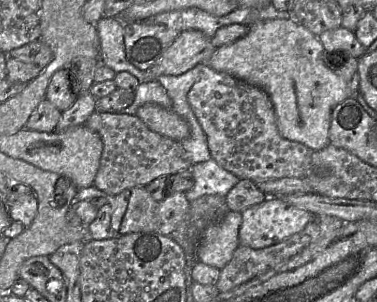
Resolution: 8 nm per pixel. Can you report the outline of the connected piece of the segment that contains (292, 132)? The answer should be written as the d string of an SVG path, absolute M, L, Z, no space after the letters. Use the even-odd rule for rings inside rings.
M270 19L249 25L244 37L216 48L207 64L217 72L227 73L266 92L274 107L276 126L280 136L301 143L312 151L317 151L330 144L329 127L333 108L349 98L345 81L326 65L324 51L318 37L298 21Z

